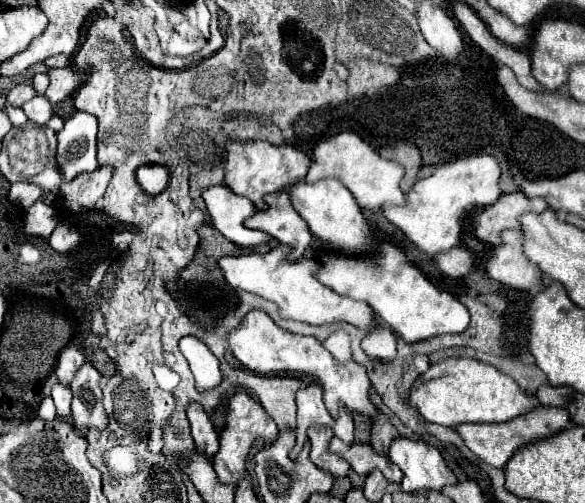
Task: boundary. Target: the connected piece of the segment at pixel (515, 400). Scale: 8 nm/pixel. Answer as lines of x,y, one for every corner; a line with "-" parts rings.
443,359
439,363
433,363
425,375
421,375
409,391
409,405
429,423
437,423
437,425
445,425
445,427
457,427
461,423
503,423
509,419
515,419
517,415
523,415
527,411
531,411
535,407
535,399
525,395
519,385
503,375
501,371
497,371
495,367
475,361
475,359

